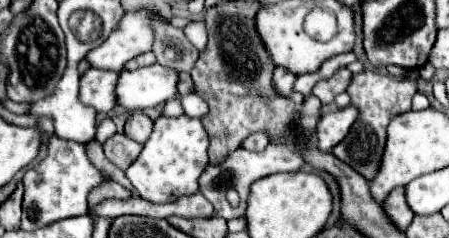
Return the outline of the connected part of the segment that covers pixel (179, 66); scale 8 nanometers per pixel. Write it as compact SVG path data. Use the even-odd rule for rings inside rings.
M152 21L154 45L152 53L156 55L160 65L172 67L176 71L190 71L198 59L198 49L188 43L182 31L174 29L168 23Z

